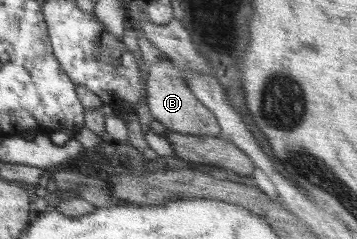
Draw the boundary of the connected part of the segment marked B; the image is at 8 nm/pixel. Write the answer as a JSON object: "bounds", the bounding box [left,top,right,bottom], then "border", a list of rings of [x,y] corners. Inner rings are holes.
{"bounds":[147,59,221,136],"border":[[[169,59],[158,60],[152,65],[147,64],[150,76],[147,83],[147,101],[152,118],[160,121],[166,129],[181,134],[195,136],[220,136],[221,125],[214,116],[213,110],[205,107],[188,88],[181,76],[180,69]]]}

